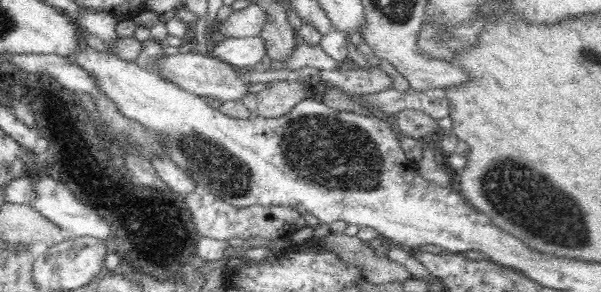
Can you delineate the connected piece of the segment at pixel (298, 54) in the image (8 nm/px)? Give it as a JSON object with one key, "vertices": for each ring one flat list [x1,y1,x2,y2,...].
{"vertices":[[299,41,297,48,295,49,294,55,286,62,272,62,270,68,266,68,263,64,258,68,248,69,250,71,266,71,266,70,290,70,296,71,298,68,311,67,320,69,320,71,336,70,337,62,334,58,331,58,321,44,313,46,306,41]]}

